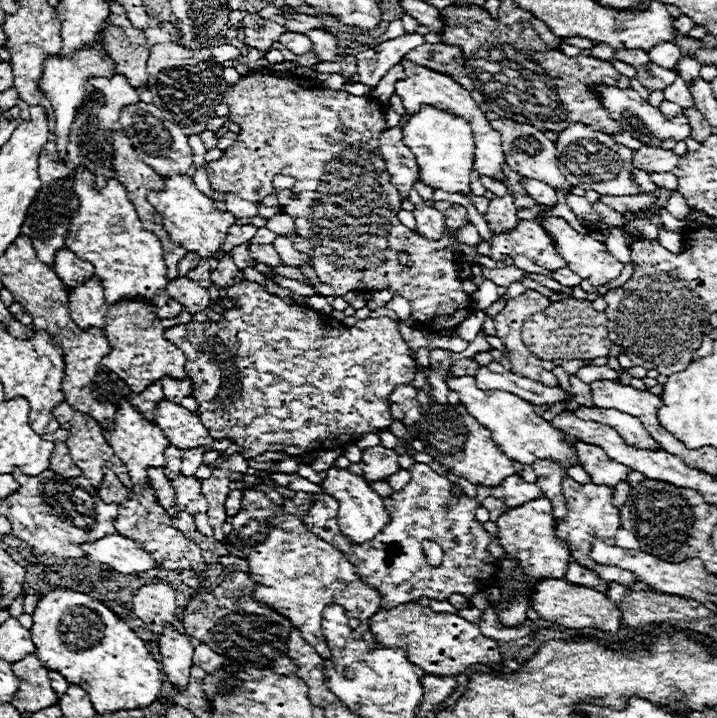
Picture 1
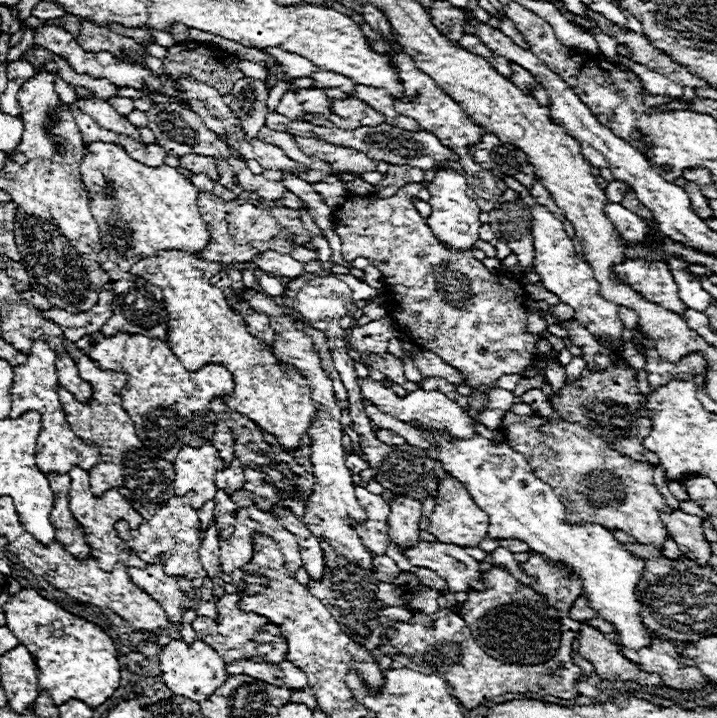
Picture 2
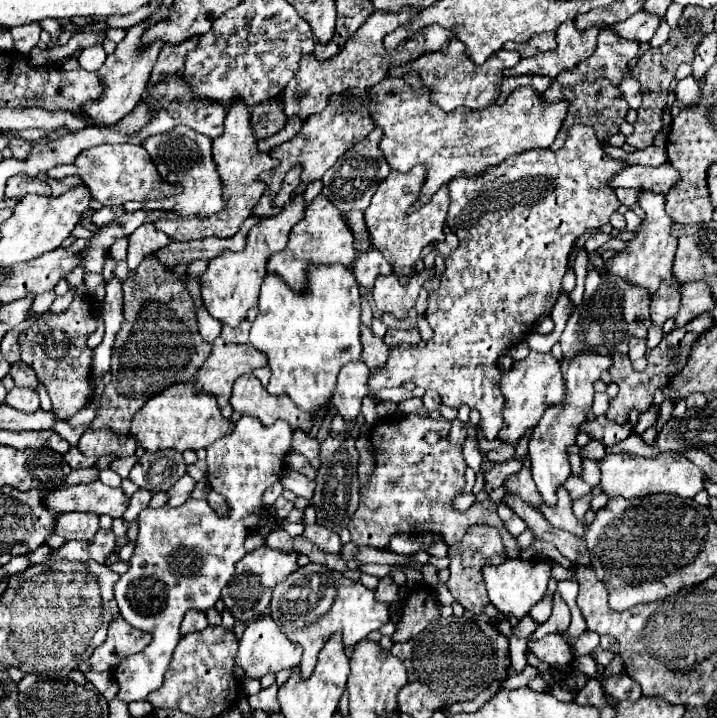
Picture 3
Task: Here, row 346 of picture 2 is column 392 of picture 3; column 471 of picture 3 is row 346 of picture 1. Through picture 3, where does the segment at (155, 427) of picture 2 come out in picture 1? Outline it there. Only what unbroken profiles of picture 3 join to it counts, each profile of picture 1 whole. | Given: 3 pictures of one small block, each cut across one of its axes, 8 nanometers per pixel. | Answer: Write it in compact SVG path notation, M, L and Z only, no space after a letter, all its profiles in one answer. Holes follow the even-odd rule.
M98 276L86 280L82 286L74 288L68 300L70 316L78 326L84 328L100 328L110 344L110 354L104 358L104 366L116 372L132 392L140 394L156 380L170 376L174 380L186 378L186 356L180 348L170 344L164 338L164 328L160 320L154 316L154 308L140 300L122 300L116 304L108 304L104 298L104 286Z

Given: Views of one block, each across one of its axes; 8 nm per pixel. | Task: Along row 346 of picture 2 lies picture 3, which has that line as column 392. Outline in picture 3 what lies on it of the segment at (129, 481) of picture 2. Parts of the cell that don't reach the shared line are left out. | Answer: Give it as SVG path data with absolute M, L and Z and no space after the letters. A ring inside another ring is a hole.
M454 38L444 52L436 54L424 54L414 62L408 62L404 66L390 66L388 76L404 78L408 72L418 72L424 86L430 88L430 100L432 104L440 106L444 112L452 112L456 106L466 106L470 110L480 110L496 102L500 94L500 82L502 82L502 72L504 64L500 58L490 56L484 66L472 64L472 60L464 54L464 44L460 44L458 38Z

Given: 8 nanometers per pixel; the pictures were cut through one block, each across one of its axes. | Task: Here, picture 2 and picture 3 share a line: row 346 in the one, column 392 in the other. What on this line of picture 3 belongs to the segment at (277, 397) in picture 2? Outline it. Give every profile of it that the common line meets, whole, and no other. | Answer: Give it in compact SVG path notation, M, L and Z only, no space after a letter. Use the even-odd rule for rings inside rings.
M416 166L406 174L392 170L390 176L386 180L382 180L376 194L372 196L368 210L364 212L372 248L384 254L384 258L392 264L392 270L400 278L402 284L408 284L408 280L412 278L414 266L420 258L422 248L444 240L442 228L444 228L444 220L446 220L446 210L448 210L448 190L446 188L442 188L438 194L434 194L434 204L430 204L432 210L428 216L424 216L424 210L420 210L420 212L416 210L410 216L406 216L408 208L418 200L418 192L424 184L424 174L426 174L426 166Z

